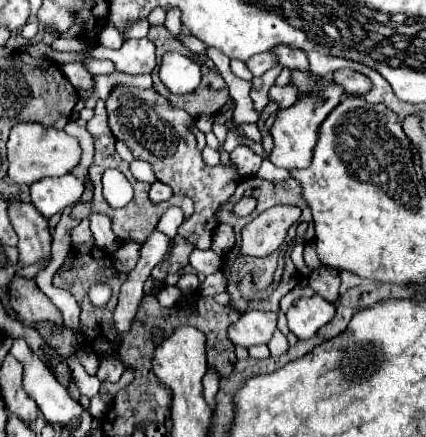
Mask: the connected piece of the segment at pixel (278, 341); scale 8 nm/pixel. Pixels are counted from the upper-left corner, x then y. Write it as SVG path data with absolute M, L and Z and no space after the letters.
M276 332L274 338L268 342L268 348L270 348L270 354L272 356L282 356L286 350L288 350L288 340L282 332Z

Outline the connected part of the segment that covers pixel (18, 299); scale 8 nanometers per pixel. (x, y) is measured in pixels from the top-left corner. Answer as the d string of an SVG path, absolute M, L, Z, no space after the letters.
M14 276L10 282L10 304L16 310L18 320L28 328L36 328L38 322L62 326L60 310L46 298L44 292L40 292L34 280Z

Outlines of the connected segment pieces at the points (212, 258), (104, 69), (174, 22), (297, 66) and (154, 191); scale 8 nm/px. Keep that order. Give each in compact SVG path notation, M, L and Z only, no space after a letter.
M194 250L190 254L190 266L200 274L214 274L216 270L220 270L220 264L222 258L214 250Z
M86 58L84 62L84 68L96 76L96 74L112 74L114 72L114 64L110 64L108 60L96 60L96 58Z
M166 10L166 22L164 22L164 26L166 26L174 36L178 36L178 34L180 34L180 28L182 28L180 12L178 12L178 10Z
M278 46L272 50L278 58L278 62L288 70L302 70L308 72L308 58L302 50L294 50L290 46Z
M154 182L152 184L152 188L150 188L150 202L154 202L154 204L160 204L160 202L166 202L166 200L170 200L172 198L172 190L170 190L170 186L166 186L166 184L162 184L162 182Z

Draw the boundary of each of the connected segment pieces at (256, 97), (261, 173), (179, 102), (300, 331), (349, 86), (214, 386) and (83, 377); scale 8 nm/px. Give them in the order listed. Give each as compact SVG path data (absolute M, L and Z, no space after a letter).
M276 66L276 68L270 68L268 72L264 72L260 78L256 76L256 78L252 80L252 100L258 114L263 111L270 101L270 88L274 86L276 78L278 78L280 72L282 72L282 66Z
M262 164L256 176L258 176L258 178L264 178L264 180L268 180L268 182L284 182L284 180L290 180L290 178L292 178L288 170L276 168L274 164L272 164L272 168L266 168L266 166Z
M200 60L200 68L202 68L202 82L192 94L174 96L164 86L160 86L158 78L156 78L156 86L152 88L158 94L162 94L172 106L186 110L190 116L214 116L230 100L228 86L210 60Z
M314 294L310 298L296 300L288 310L288 328L298 334L298 338L312 338L316 332L334 318L334 304L326 302L322 296Z
M336 70L334 72L334 82L338 82L344 88L344 98L346 96L364 96L370 92L370 80L354 70Z
M210 366L206 376L204 376L204 398L210 404L210 408L214 406L214 396L218 392L218 382L220 382L220 374Z
M74 354L66 358L66 364L68 364L68 368L70 368L70 372L72 372L74 380L76 380L76 386L80 388L80 392L82 392L84 396L94 396L94 394L98 394L100 390L100 380L98 380L96 376L90 376Z

